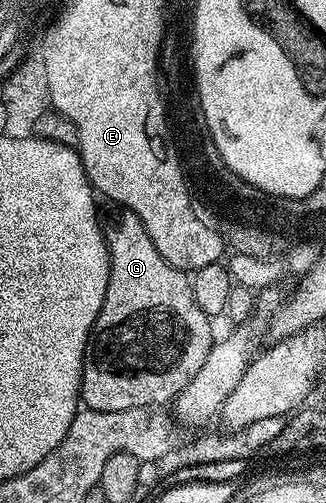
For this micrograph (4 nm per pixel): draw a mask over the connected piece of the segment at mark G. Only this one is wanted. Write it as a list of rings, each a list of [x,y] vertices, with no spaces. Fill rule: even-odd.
[[[121,206],[112,210],[116,211],[110,212],[108,216],[105,214],[102,219],[104,239],[108,242],[108,256],[110,257],[110,281],[106,285],[106,301],[102,301],[102,309],[92,326],[90,361],[85,362],[82,373],[80,402],[90,411],[117,411],[118,409],[138,409],[139,407],[152,409],[157,405],[164,405],[160,403],[171,404],[176,396],[182,393],[182,389],[186,389],[186,385],[190,385],[190,381],[194,381],[194,377],[198,377],[198,369],[202,369],[202,365],[206,365],[206,357],[214,342],[213,320],[206,313],[202,313],[202,309],[198,309],[198,301],[194,301],[191,278],[174,265],[170,265],[170,261],[166,261],[166,257],[162,257],[162,253],[158,253],[158,249],[154,249],[154,241],[150,241],[150,233],[146,233],[146,225],[142,225],[138,213]]]

